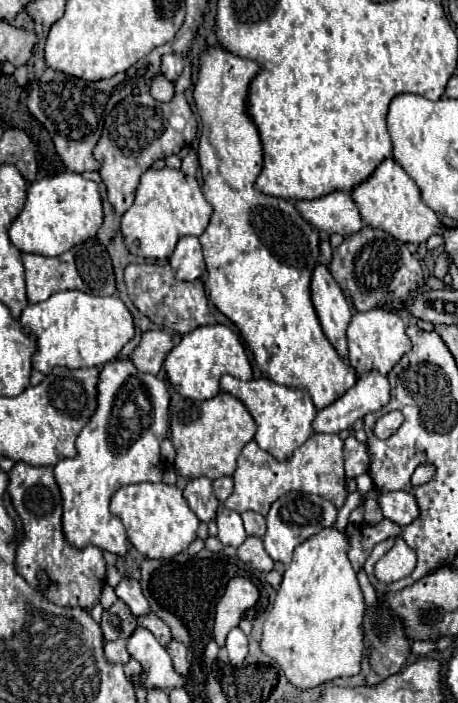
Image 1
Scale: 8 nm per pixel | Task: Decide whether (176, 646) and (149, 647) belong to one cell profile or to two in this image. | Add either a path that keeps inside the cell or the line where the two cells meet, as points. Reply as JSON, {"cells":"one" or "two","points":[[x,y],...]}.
{"cells":"two","points":[[167,648],[168,653],[171,655],[176,671],[180,675],[184,676]]}

